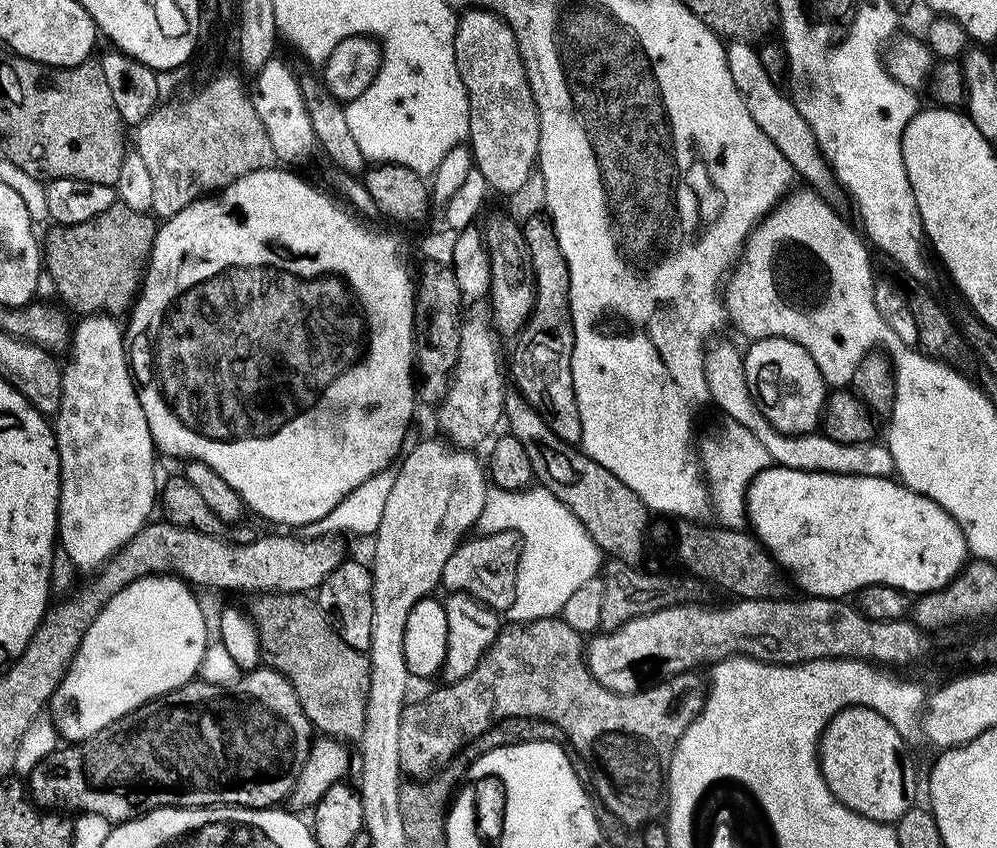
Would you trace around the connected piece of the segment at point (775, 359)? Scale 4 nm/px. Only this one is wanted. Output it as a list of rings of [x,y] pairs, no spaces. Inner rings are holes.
[[[767,336],[765,340],[754,340],[747,345],[744,352],[744,369],[746,382],[750,386],[750,394],[762,414],[782,434],[787,436],[807,436],[817,431],[824,415],[824,405],[830,395],[829,385],[824,383],[822,370],[814,363],[814,358],[798,346],[798,342],[790,342],[786,338]]]

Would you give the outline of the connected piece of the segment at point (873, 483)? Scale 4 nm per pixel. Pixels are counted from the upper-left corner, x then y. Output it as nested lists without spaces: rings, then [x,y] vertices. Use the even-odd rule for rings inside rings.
[[[767,466],[760,468],[756,477],[748,487],[748,524],[757,540],[772,553],[772,557],[786,570],[789,577],[792,576],[805,588],[808,596],[831,596],[833,598],[848,598],[866,586],[885,584],[901,588],[909,594],[923,594],[936,592],[951,582],[958,573],[969,563],[968,556],[969,537],[964,536],[961,523],[955,521],[949,512],[942,510],[938,502],[918,494],[912,488],[908,488],[896,478],[883,476],[882,478],[866,478],[865,476],[839,476],[838,474],[826,474],[825,472],[807,472],[806,470],[790,470],[779,466]]]

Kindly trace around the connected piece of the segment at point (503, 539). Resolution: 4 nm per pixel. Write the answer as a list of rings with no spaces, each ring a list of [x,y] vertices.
[[[490,532],[465,539],[454,554],[446,558],[441,574],[443,587],[448,587],[449,593],[465,592],[467,596],[473,596],[478,603],[493,608],[497,614],[507,613],[509,606],[517,601],[516,579],[523,545],[516,532]]]

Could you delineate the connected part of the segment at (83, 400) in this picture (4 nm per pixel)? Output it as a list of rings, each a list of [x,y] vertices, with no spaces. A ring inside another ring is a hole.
[[[88,314],[81,320],[84,321],[77,323],[72,333],[72,361],[62,368],[62,402],[54,417],[56,449],[60,455],[58,544],[77,573],[95,574],[149,523],[148,515],[158,504],[158,489],[154,486],[158,449],[152,442],[146,414],[142,414],[121,325],[119,328],[117,321],[107,314]]]

